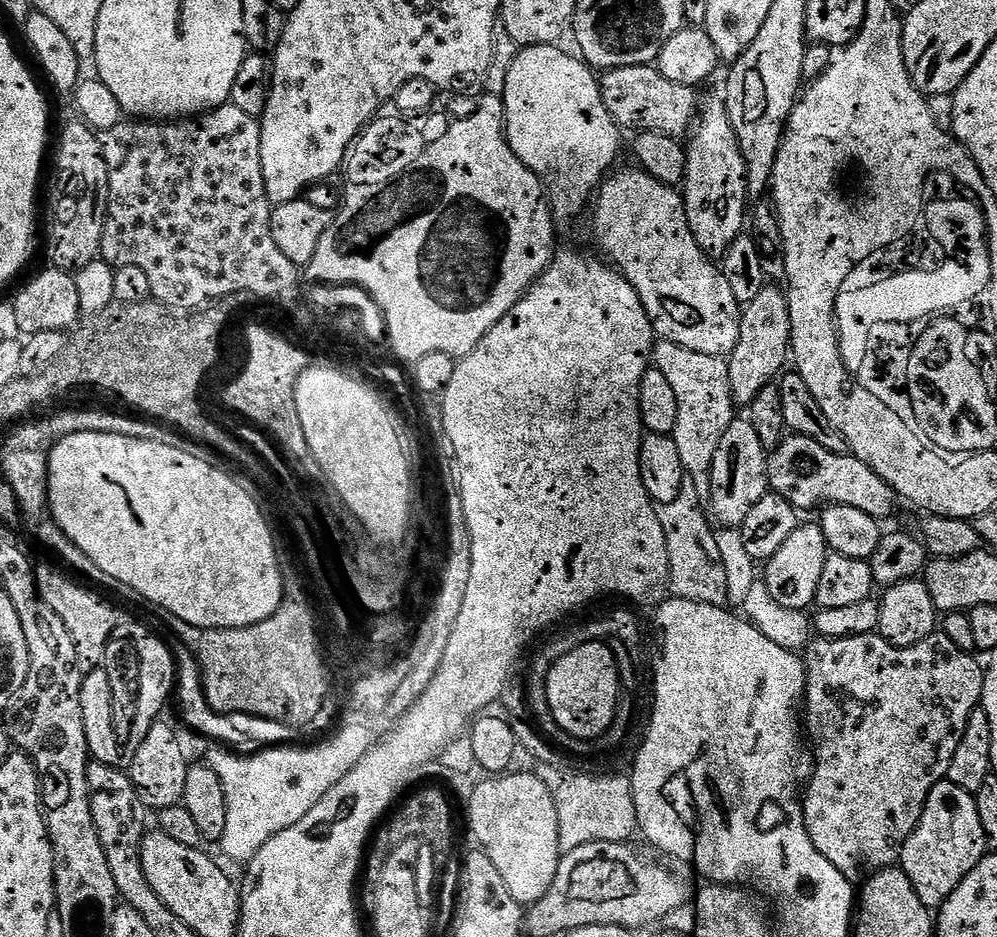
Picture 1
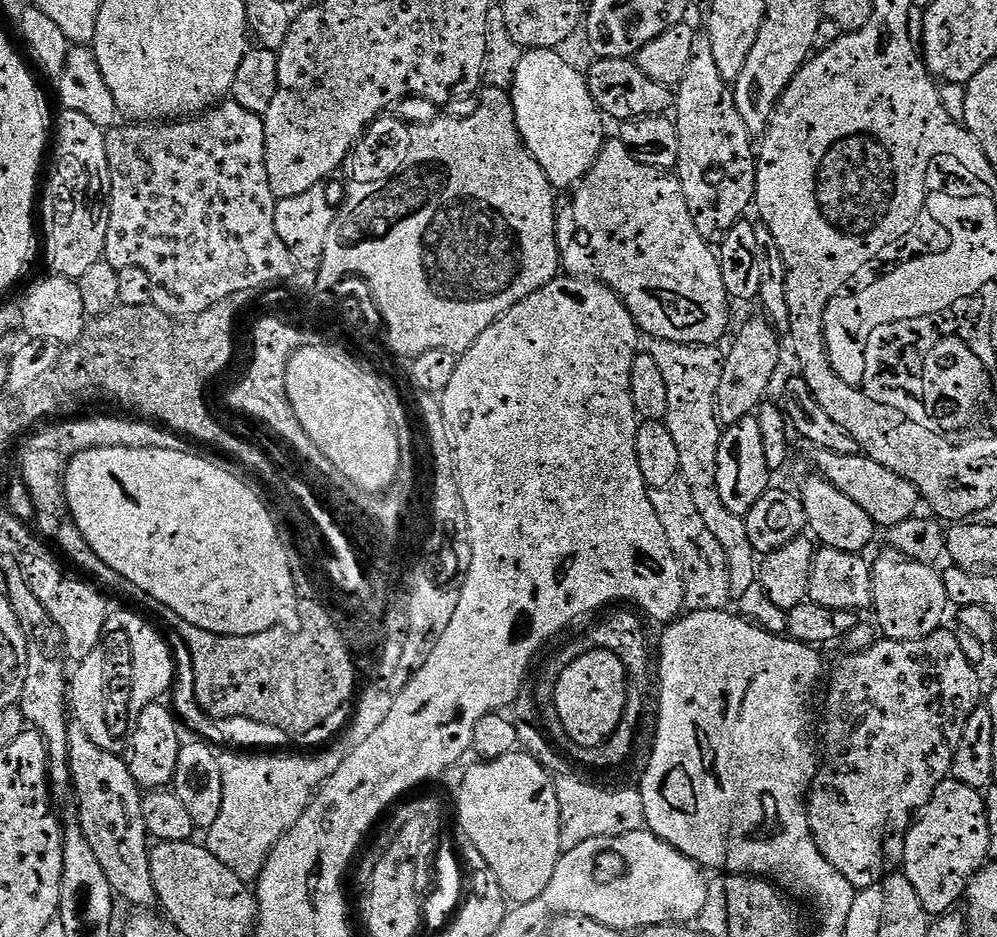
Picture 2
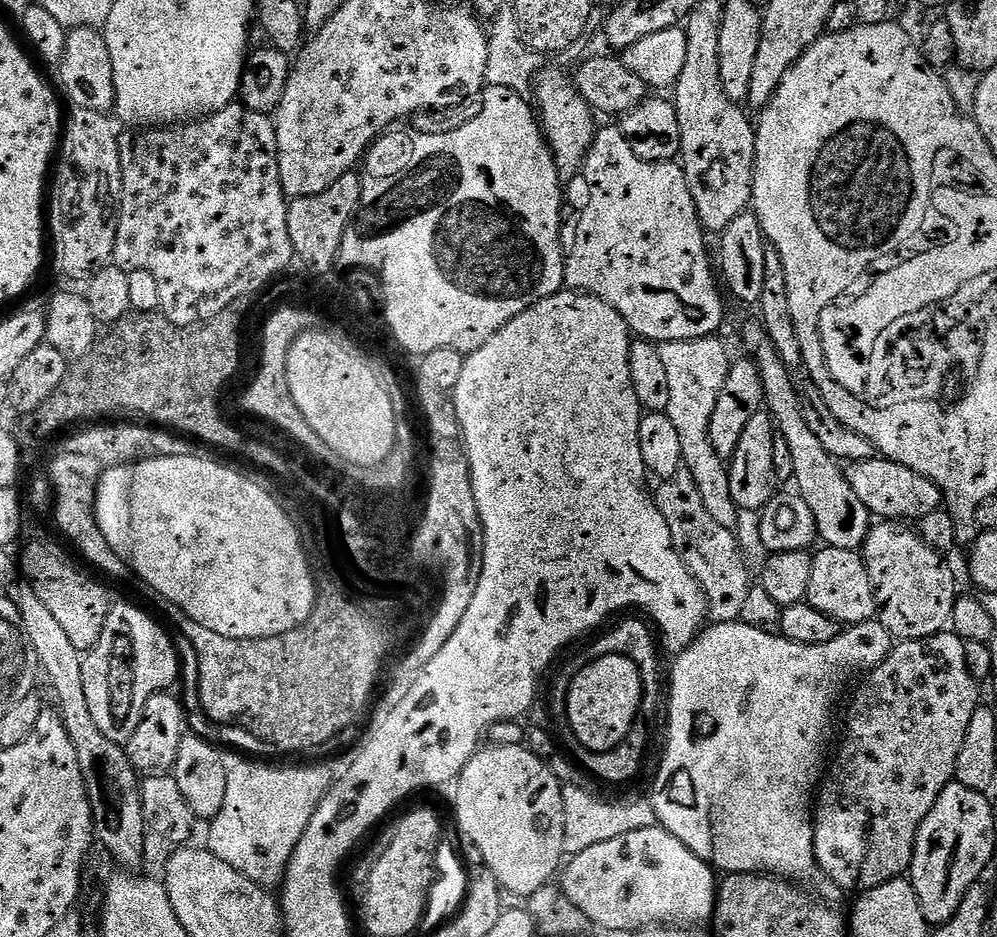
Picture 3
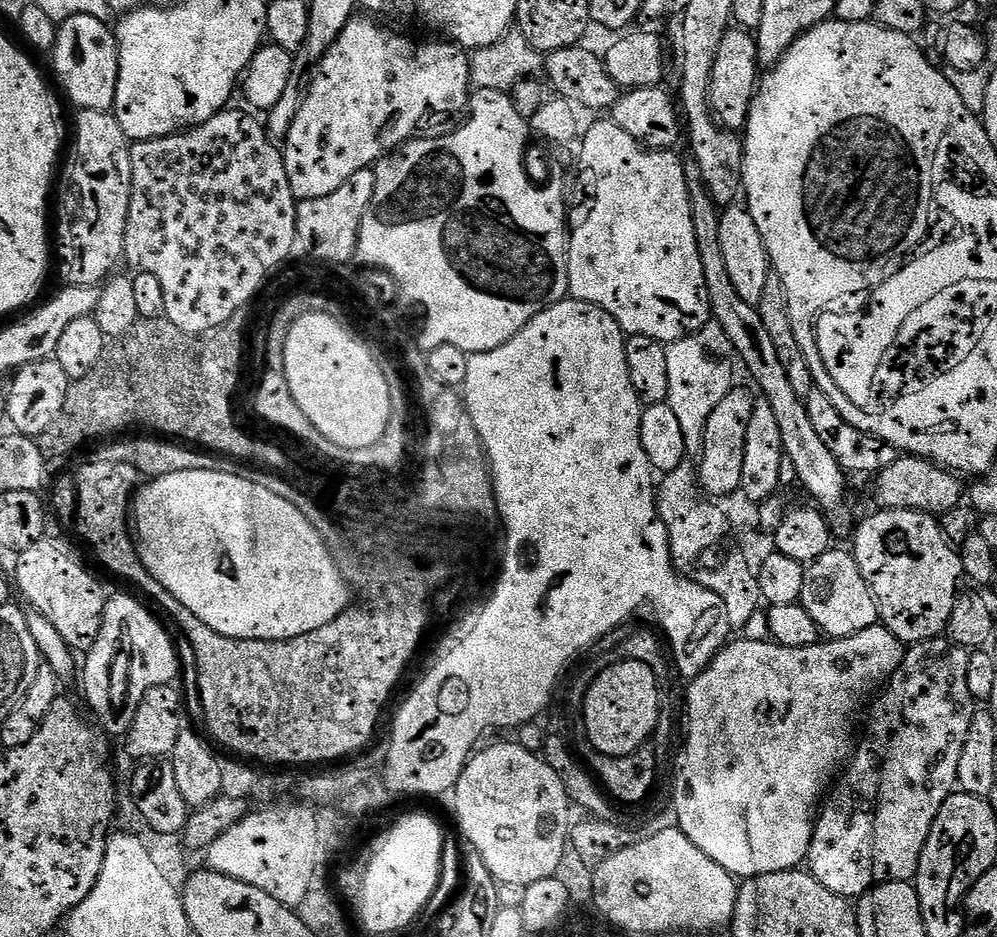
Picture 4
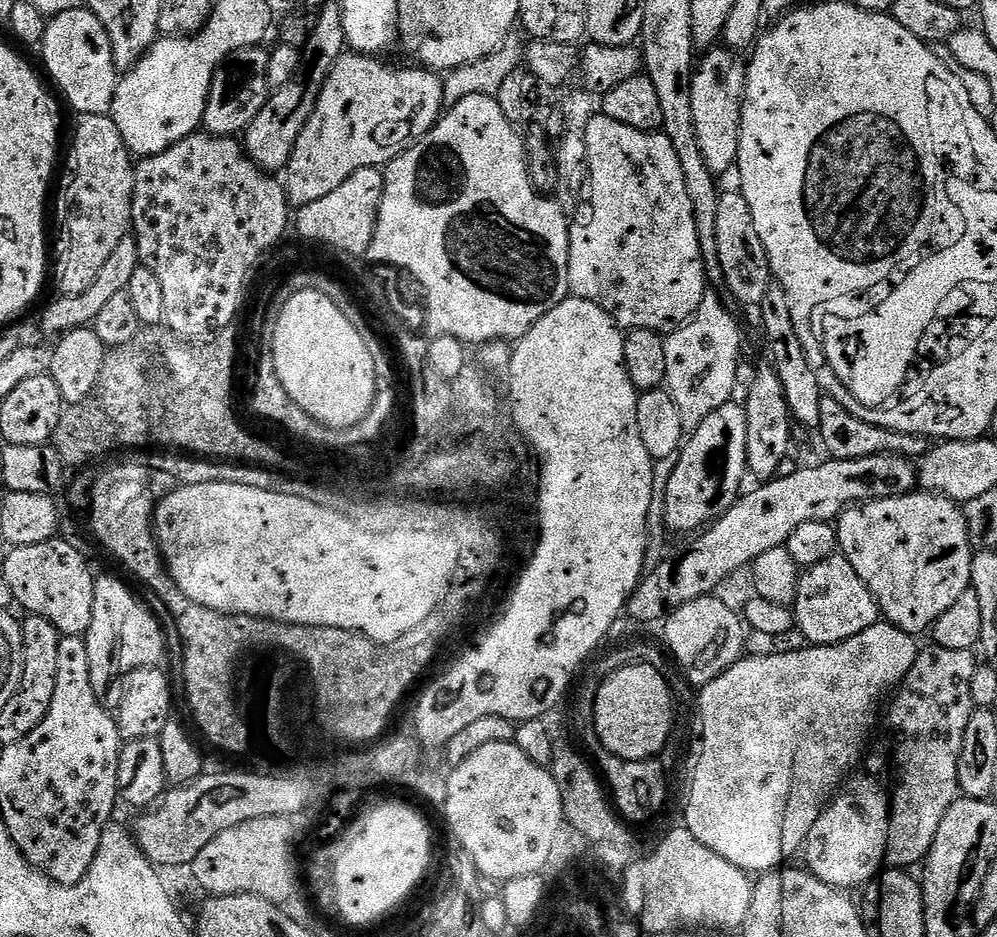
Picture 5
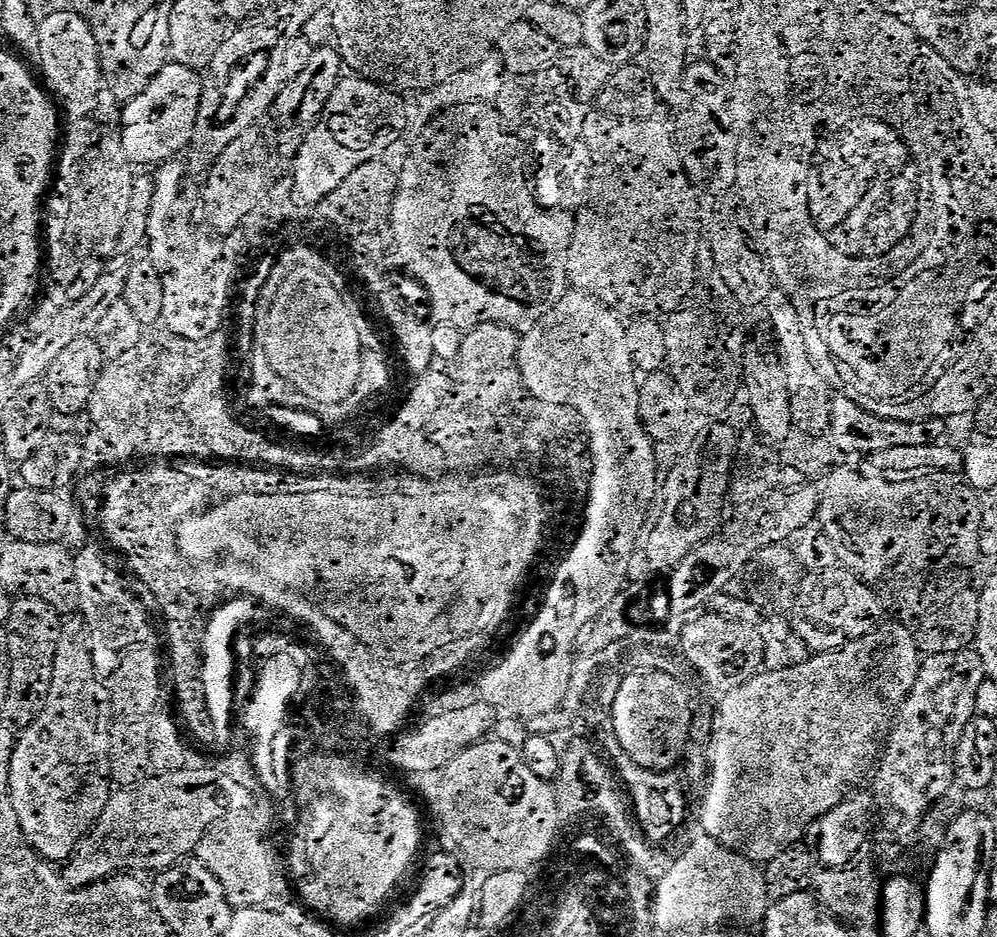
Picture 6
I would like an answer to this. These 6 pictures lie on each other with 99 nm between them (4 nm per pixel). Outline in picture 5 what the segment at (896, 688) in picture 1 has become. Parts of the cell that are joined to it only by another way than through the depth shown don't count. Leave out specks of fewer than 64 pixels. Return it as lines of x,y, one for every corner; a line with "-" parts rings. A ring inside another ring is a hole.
928,646
925,652
923,649
917,655
910,674
895,693
894,699
896,701
893,702
892,709
888,712
888,741
873,756
871,753
863,761
864,773
860,777
857,775
825,808
824,813
818,818
818,822
814,822
814,830
810,830
808,843
802,849
802,857
804,856
805,860
803,863
806,865
807,871
818,877
822,882
826,882
826,886
837,890
852,890
848,888
860,887
863,889
865,886
871,885
881,872
885,870
908,870
913,867
911,864
917,863
916,865
919,865
927,857
930,846
934,842
934,834
938,834
938,826
942,826
942,818
946,818
946,810
950,810
952,803
961,795
960,783
958,782
958,762
962,754
966,722
970,722
974,711
971,682
978,667
978,660
975,660
974,657
975,655
972,652
966,650
946,650
935,646

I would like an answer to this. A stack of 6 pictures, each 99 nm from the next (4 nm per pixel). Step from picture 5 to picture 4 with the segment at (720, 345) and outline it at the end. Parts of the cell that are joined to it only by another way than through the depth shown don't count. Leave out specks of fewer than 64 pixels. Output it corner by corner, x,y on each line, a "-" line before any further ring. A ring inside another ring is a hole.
709,322
702,330
690,334
686,338
674,341
666,347
666,374
670,377
670,390
668,391
667,403
674,414
678,414
678,426
682,426
682,438
688,444
688,452
699,453
704,447
704,431
710,414
714,414
714,406
726,398
728,391
734,387
732,380
732,360
734,364
734,353
732,343
722,330
722,326
715,322

